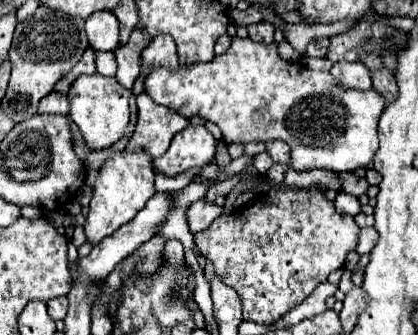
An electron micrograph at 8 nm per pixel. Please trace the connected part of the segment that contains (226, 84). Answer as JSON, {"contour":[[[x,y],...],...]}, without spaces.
{"contour":[[[233,38],[231,48],[215,56],[211,62],[191,64],[179,70],[153,70],[145,80],[147,94],[163,106],[173,108],[185,118],[201,116],[219,126],[225,144],[247,144],[247,142],[267,142],[283,140],[291,146],[293,170],[313,170],[325,168],[331,172],[353,172],[361,166],[371,164],[375,150],[379,148],[377,122],[385,108],[385,98],[375,90],[347,90],[337,84],[329,72],[315,72],[307,66],[285,62],[277,54],[277,46],[263,46],[251,42],[251,38]]]}

